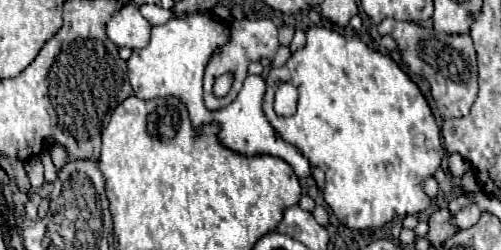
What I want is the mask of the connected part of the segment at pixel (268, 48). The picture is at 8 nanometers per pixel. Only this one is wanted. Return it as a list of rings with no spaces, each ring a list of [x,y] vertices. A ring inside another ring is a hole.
[[[261,18],[261,20],[237,20],[231,24],[231,40],[227,42],[227,46],[223,46],[223,50],[219,50],[219,54],[215,54],[205,70],[205,82],[203,82],[203,98],[205,98],[205,106],[207,110],[221,110],[227,104],[231,104],[235,100],[235,96],[239,94],[243,80],[247,76],[247,64],[251,60],[259,60],[263,56],[273,58],[275,52],[279,48],[279,40],[277,40],[277,28],[269,18]],[[223,74],[233,74],[233,86],[229,90],[227,96],[223,98],[215,98],[213,96],[213,82],[223,76]]]

